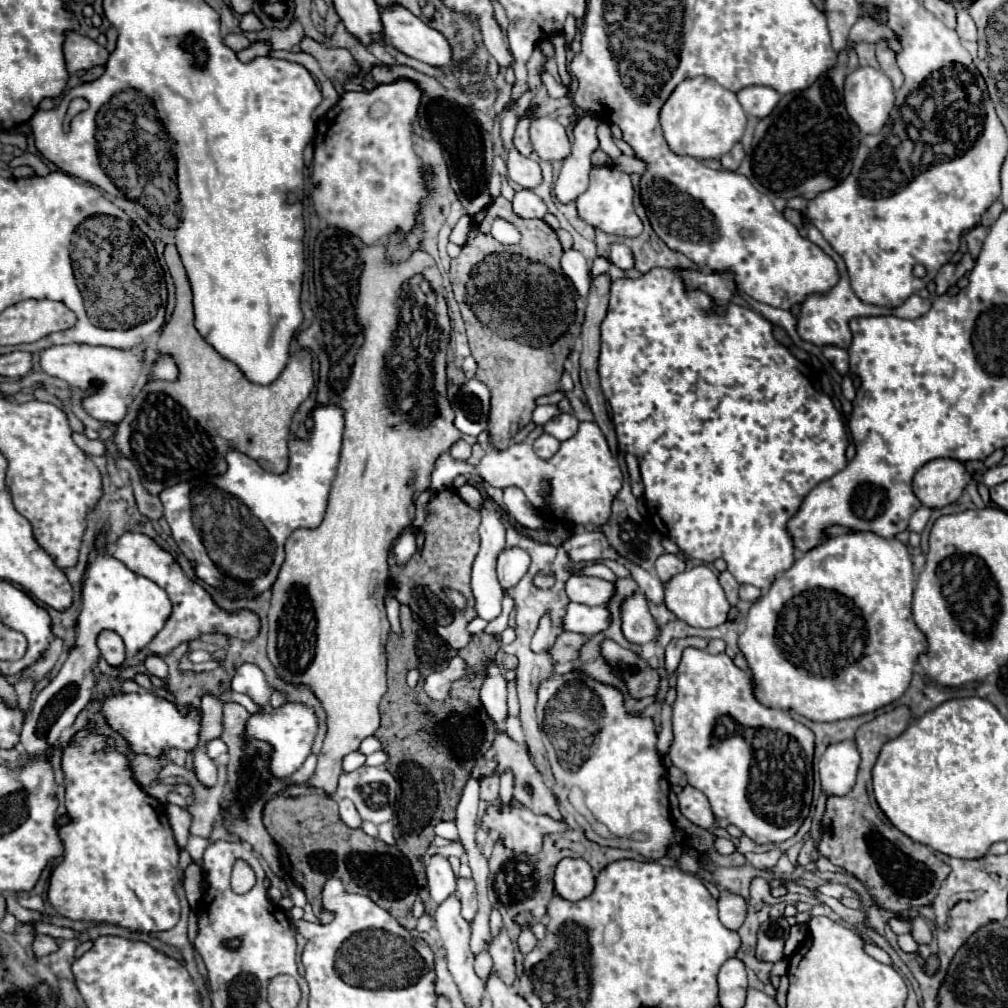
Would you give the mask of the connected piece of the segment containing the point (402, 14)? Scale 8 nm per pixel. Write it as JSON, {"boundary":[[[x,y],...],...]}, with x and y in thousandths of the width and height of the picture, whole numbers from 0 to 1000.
{"boundary":[[[398,4],[380,8],[378,22],[380,38],[392,50],[430,65],[443,65],[447,62],[447,48],[441,36],[414,20],[414,16],[398,8]]]}

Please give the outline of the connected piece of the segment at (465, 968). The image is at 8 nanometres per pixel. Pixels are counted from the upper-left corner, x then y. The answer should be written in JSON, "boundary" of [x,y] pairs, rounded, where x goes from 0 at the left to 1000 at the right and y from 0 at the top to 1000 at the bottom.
{"boundary":[[[447,887],[443,893],[439,893],[432,905],[430,905],[430,911],[432,911],[432,921],[434,921],[434,927],[438,931],[438,938],[443,946],[443,958],[445,958],[445,964],[449,968],[449,972],[453,974],[455,982],[457,982],[457,988],[459,988],[459,994],[465,996],[465,998],[475,998],[475,992],[477,992],[477,986],[481,982],[481,976],[473,970],[473,966],[469,964],[469,952],[471,948],[467,946],[465,942],[465,929],[467,929],[467,923],[465,923],[465,915],[457,909],[457,895],[451,887]]]}

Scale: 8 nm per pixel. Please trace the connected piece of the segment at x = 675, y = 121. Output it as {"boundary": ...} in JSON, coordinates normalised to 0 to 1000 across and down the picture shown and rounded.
{"boundary":[[[701,75],[678,79],[666,91],[656,107],[656,127],[664,147],[672,153],[682,153],[691,159],[709,159],[727,147],[739,131],[739,109],[731,99],[731,93],[717,87]]]}

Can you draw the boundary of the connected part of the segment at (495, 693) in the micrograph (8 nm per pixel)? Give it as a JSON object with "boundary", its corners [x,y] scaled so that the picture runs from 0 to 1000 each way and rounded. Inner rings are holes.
{"boundary":[[[487,659],[483,663],[483,671],[477,681],[477,698],[491,724],[499,726],[503,716],[503,677],[497,673],[493,659]]]}

